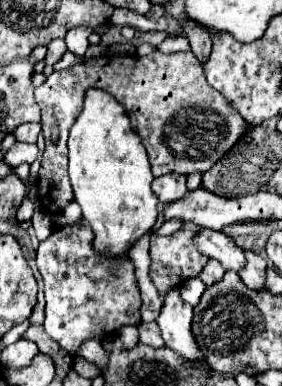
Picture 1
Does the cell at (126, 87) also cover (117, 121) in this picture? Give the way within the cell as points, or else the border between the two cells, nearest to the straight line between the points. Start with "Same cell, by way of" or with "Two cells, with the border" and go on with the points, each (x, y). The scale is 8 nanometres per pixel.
Two cells, with the border (98, 89), (112, 95), (125, 108), (125, 113), (130, 119), (131, 129), (140, 138)

